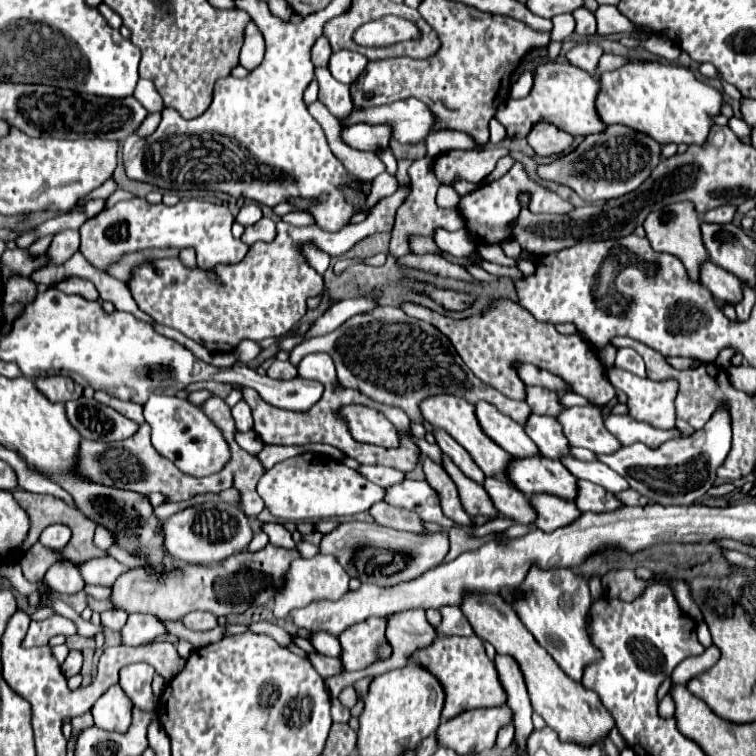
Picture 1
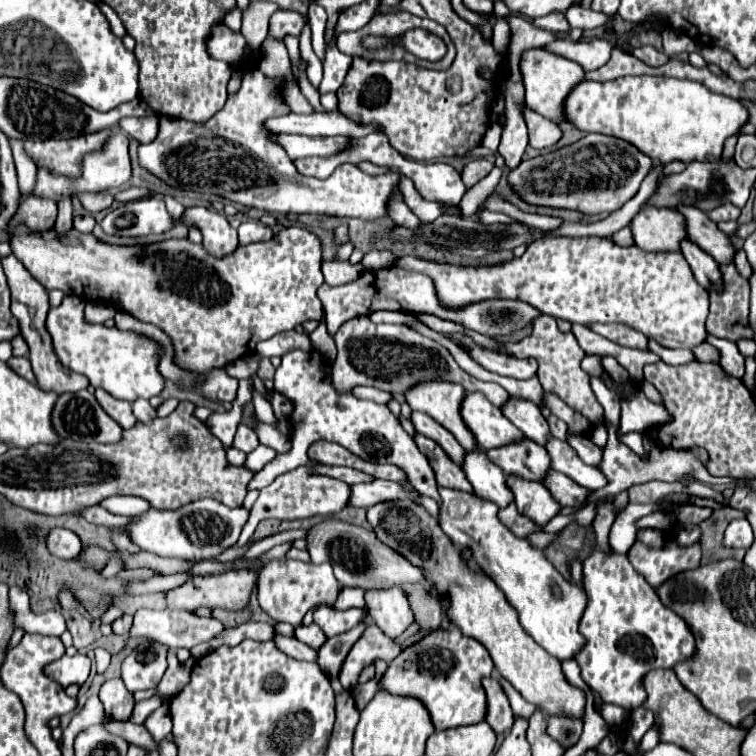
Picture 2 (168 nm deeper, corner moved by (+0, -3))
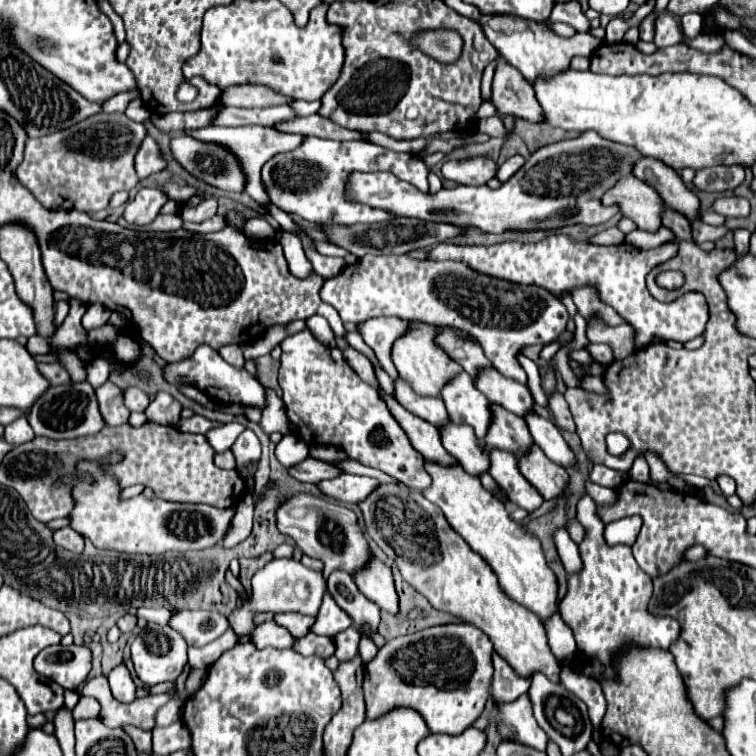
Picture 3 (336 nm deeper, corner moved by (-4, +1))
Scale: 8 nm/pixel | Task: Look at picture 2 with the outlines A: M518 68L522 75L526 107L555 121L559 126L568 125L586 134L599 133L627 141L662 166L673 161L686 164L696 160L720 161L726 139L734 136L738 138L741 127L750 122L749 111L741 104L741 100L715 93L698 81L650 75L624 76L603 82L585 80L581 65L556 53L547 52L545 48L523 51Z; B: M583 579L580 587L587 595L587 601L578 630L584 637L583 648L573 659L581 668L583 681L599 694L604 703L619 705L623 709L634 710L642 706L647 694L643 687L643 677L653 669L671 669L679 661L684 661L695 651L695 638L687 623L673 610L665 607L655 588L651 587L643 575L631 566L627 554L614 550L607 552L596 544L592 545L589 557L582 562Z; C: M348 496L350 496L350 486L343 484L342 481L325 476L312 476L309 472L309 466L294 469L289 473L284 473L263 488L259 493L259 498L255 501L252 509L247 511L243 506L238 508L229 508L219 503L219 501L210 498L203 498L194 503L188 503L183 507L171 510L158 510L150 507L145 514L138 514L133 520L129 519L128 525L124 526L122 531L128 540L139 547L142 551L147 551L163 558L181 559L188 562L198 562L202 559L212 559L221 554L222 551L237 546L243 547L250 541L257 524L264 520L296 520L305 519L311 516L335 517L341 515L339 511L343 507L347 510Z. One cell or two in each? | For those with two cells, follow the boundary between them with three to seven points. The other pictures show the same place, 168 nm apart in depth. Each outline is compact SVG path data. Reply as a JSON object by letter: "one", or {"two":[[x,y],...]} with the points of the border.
{"A":{"two":[[583,77],[566,95],[562,104],[562,117],[566,124]]},"B":"one","C":{"two":[[249,511],[242,527],[236,543]]}}

